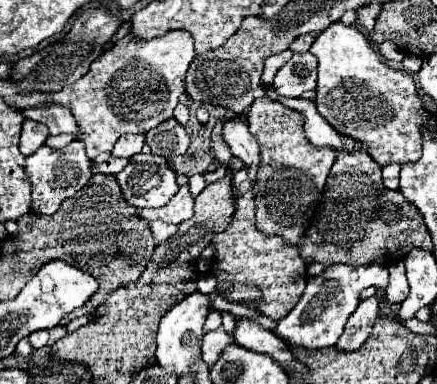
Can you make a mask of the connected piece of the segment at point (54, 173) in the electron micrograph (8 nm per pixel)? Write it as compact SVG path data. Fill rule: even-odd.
M74 140L70 146L62 150L52 150L46 144L40 146L34 154L26 158L26 170L32 182L32 212L34 214L54 214L60 204L74 196L92 176L90 158L86 156L84 142Z

